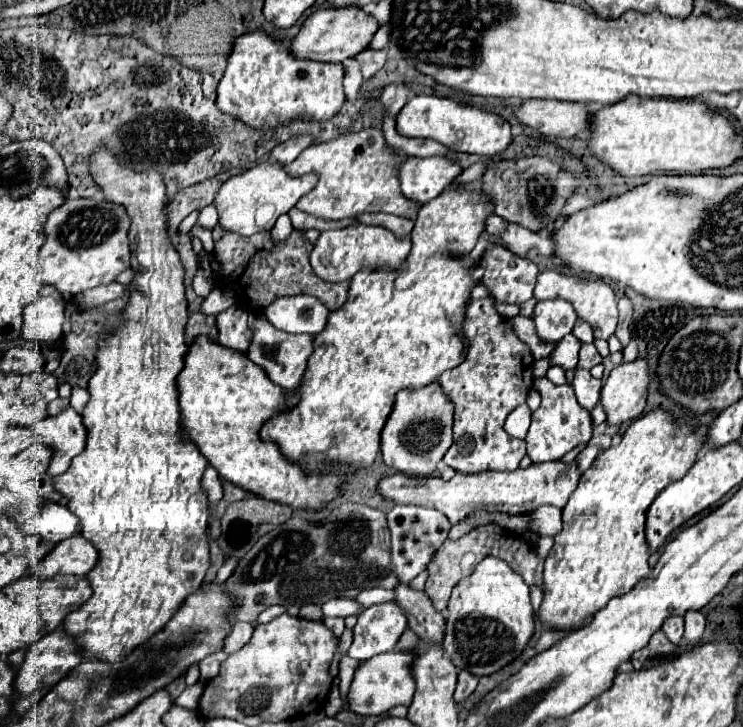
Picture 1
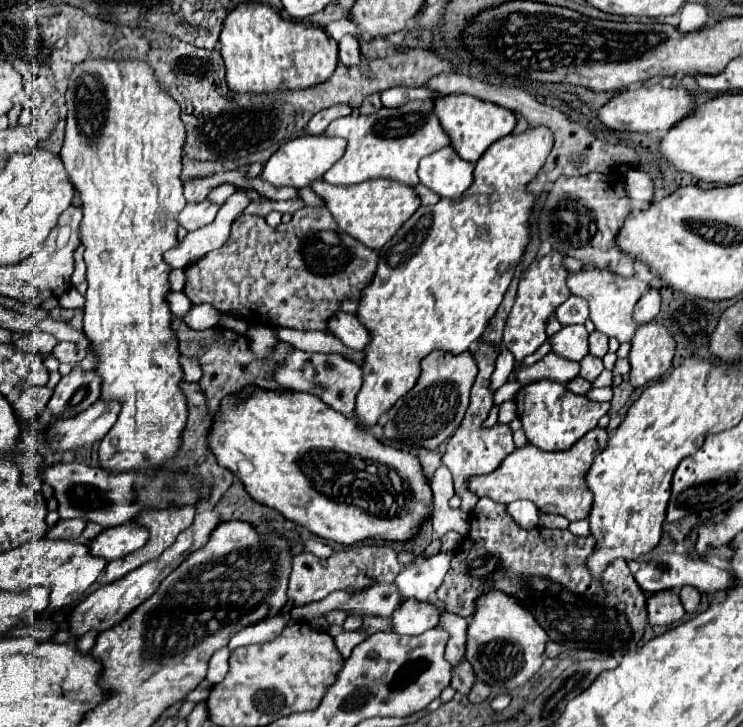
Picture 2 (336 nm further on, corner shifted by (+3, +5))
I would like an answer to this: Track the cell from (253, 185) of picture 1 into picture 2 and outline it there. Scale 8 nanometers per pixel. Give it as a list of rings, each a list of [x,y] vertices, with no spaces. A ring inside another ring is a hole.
[[[303,135],[303,137],[297,137],[293,141],[287,141],[285,145],[281,145],[279,151],[271,155],[271,159],[265,163],[261,179],[269,181],[275,187],[283,187],[283,185],[307,187],[315,179],[321,179],[323,173],[327,169],[331,169],[333,163],[337,163],[343,157],[345,147],[347,147],[347,141],[339,139],[339,137],[329,137],[329,135]]]

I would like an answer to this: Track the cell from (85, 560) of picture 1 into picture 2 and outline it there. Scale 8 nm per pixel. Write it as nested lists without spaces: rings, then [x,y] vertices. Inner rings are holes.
[[[135,521],[103,529],[97,539],[89,543],[89,549],[95,557],[103,557],[107,561],[125,557],[127,553],[133,553],[135,549],[141,549],[149,539],[149,531],[145,531],[141,525],[135,525]]]

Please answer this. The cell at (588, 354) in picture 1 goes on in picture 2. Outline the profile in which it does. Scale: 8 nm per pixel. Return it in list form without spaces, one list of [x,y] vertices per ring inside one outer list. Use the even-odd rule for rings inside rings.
[[[587,355],[583,357],[581,361],[581,377],[587,379],[587,381],[595,381],[595,377],[599,377],[599,373],[603,371],[603,361],[599,357],[593,357],[593,355]]]

